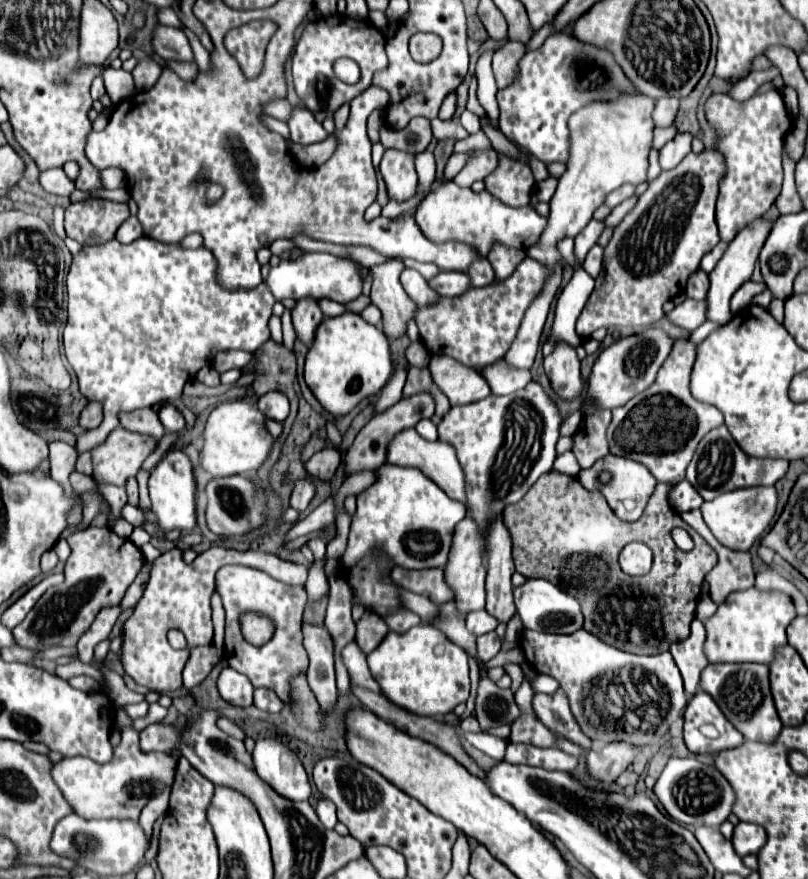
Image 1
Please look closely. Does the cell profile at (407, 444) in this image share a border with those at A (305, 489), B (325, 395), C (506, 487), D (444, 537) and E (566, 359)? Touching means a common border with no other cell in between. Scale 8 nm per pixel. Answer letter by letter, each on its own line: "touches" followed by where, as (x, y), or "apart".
A: apart
B: apart
C: touches (460, 465)
D: touches (430, 479)
E: apart

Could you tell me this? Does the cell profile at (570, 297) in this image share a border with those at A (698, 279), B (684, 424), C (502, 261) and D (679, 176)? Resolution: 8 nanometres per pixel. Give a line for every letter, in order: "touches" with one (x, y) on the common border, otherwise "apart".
A: apart
B: apart
C: apart
D: touches (582, 310)

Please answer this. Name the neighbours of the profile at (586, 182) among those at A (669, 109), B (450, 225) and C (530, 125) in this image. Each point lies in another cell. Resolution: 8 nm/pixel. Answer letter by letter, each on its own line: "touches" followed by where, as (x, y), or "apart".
A: touches (651, 113)
B: touches (540, 236)
C: touches (583, 107)

